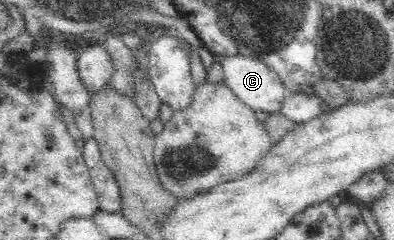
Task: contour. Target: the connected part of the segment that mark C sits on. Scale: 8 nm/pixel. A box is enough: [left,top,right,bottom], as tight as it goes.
[214,55,287,113]

